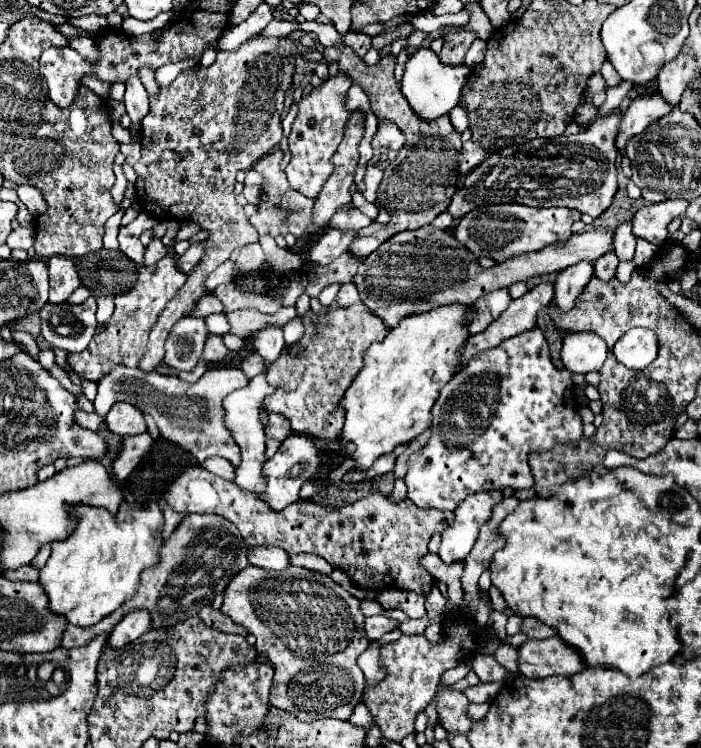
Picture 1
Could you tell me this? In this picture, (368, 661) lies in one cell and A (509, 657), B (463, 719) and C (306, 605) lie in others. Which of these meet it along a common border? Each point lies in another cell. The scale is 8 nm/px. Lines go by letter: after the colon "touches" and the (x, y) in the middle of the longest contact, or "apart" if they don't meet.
A: apart
B: apart
C: touches (360, 667)

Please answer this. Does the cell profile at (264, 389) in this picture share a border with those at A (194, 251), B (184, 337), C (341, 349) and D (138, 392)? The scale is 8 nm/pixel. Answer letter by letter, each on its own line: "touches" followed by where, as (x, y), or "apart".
A: apart
B: apart
C: touches (269, 393)
D: touches (228, 426)

